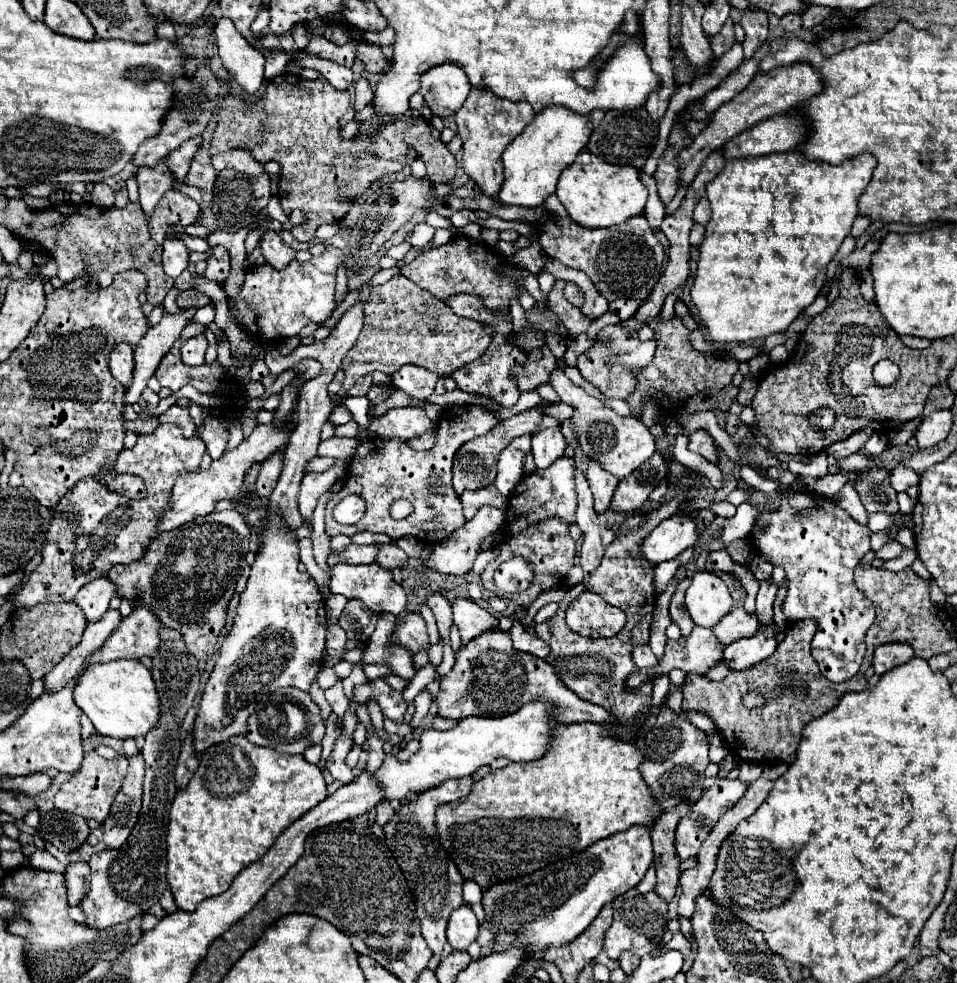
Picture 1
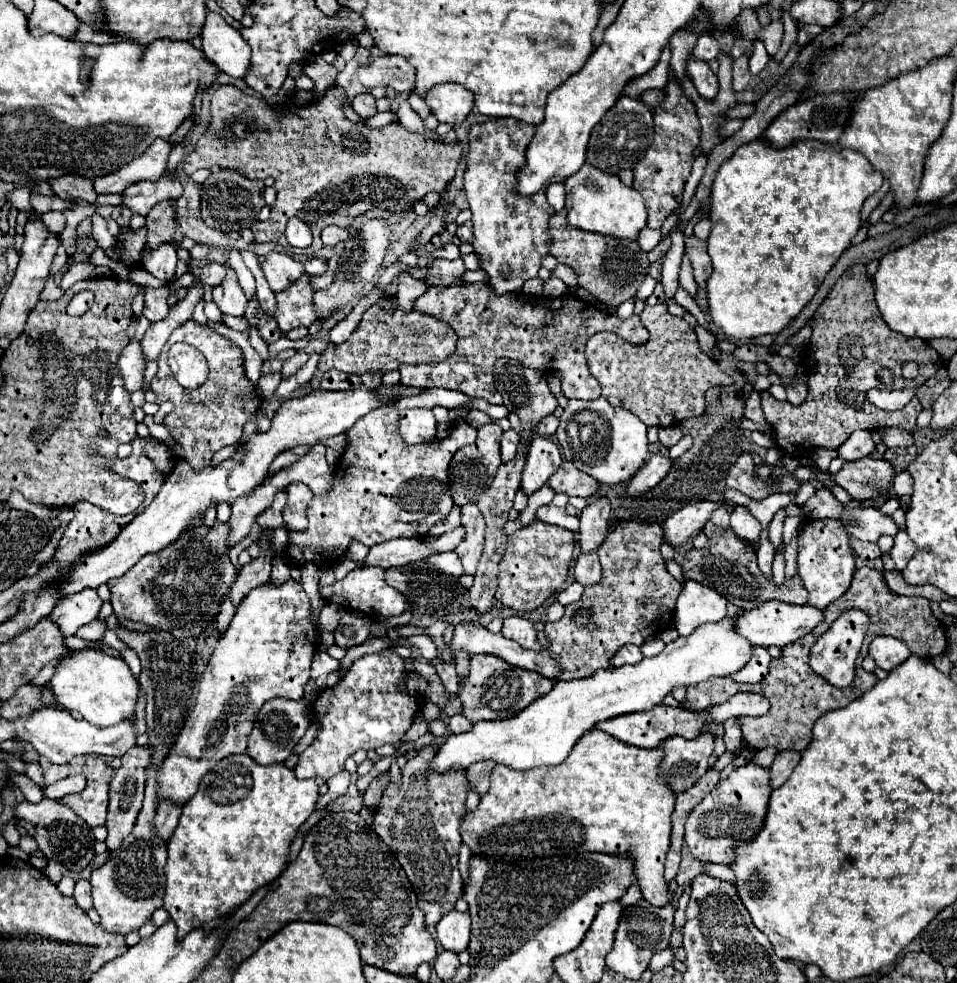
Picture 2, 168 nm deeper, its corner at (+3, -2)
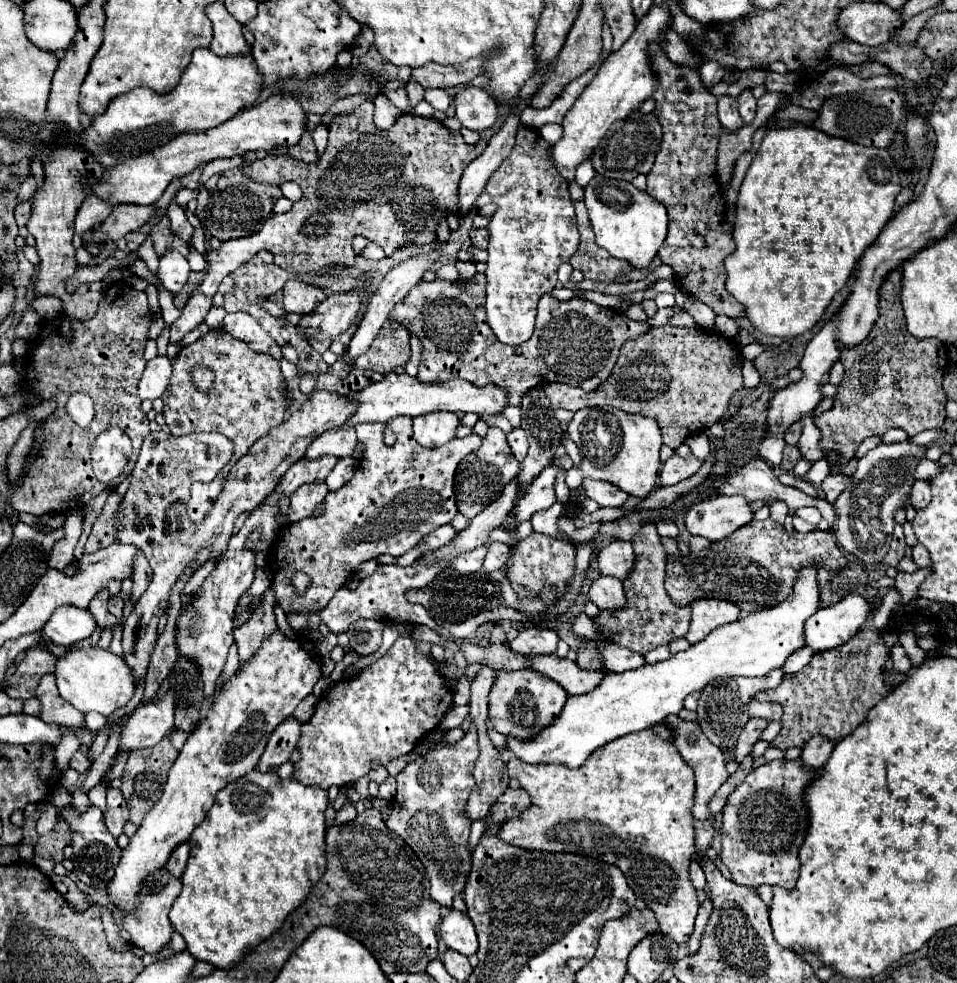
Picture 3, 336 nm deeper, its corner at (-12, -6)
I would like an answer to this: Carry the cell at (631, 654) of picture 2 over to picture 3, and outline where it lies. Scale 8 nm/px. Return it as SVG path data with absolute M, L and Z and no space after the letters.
M613 643L601 645L599 653L603 657L603 665L613 673L623 673L623 671L629 671L629 669L641 667L645 663L643 655L627 651L625 647L619 647L619 645L613 645Z

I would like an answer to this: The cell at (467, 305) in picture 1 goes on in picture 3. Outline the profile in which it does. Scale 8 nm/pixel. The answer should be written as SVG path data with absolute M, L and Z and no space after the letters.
M481 273L459 283L443 279L431 283L421 281L391 309L389 321L403 323L423 345L417 373L419 381L435 383L467 379L481 387L493 383L509 393L511 405L519 405L525 391L545 383L567 383L571 387L581 387L583 391L593 391L607 379L607 375L611 375L621 345L649 329L647 323L633 321L615 309L595 305L593 301L581 297L559 301L551 293L545 293L539 301L533 337L511 347L493 337L485 317L483 295L485 275Z

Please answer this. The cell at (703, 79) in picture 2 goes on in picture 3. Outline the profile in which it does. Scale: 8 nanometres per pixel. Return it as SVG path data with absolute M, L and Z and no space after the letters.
M719 97L719 123L727 133L735 133L743 127L743 119L737 111L737 101L733 97Z

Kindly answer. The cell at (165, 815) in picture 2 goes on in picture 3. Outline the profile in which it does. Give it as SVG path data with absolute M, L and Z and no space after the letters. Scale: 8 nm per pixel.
M181 843L181 845L171 853L165 869L167 869L173 877L181 877L183 871L185 871L187 859L189 859L189 843Z

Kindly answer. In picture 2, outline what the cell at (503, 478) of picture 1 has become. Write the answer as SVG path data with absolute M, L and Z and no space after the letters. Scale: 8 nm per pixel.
M514 429L510 431L504 431L502 435L502 463L508 463L516 457L516 451L518 451L518 443L520 443L520 437Z

